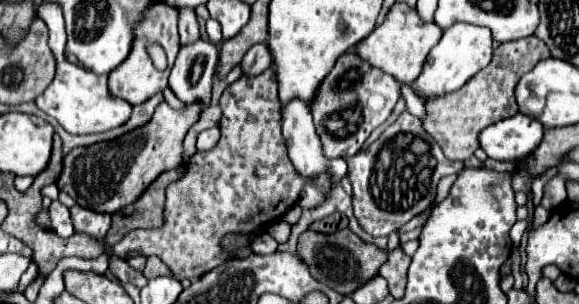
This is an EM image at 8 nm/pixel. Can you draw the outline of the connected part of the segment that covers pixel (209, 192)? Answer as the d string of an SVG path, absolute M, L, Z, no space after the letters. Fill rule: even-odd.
M266 69L260 77L254 77L252 81L244 81L240 77L236 83L232 83L220 97L220 141L210 151L198 151L194 153L188 163L184 175L168 185L166 189L166 205L164 205L164 223L156 229L132 229L112 245L112 253L116 257L126 259L128 253L140 253L140 255L158 255L168 269L172 271L172 277L182 279L194 279L202 277L204 273L212 271L214 267L224 265L230 259L244 259L252 253L250 245L258 235L258 229L278 221L300 197L300 177L296 177L296 171L292 169L292 163L286 155L286 145L280 131L280 101L278 101L278 89L272 69ZM228 233L240 233L248 237L248 245L244 249L236 251L224 251L222 239Z

